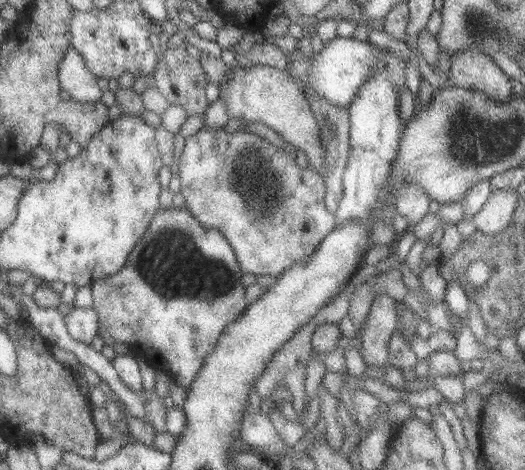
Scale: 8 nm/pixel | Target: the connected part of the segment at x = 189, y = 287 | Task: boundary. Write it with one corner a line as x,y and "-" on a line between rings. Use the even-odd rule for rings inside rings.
184,207
159,209
127,254
121,269
90,284
91,308
98,318
97,336
105,333
117,344
127,344
131,349
139,346
153,349
159,369
171,377
173,384
187,391
203,360
223,334
223,328
247,308
248,303
243,299
243,285
240,283
242,275
231,246
219,230
201,227

